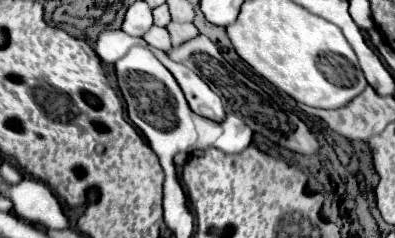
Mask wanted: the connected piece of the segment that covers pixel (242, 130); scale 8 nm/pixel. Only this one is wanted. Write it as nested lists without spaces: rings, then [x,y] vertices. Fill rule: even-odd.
[[[228,116],[224,122],[218,124],[222,126],[222,134],[214,142],[214,146],[210,147],[216,147],[228,154],[238,154],[252,144],[252,130],[238,116]]]

